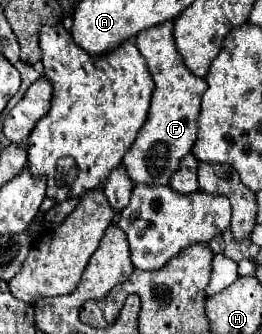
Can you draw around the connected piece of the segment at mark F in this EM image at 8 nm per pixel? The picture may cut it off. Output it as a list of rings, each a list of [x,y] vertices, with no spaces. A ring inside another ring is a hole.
[[[160,23],[142,31],[136,37],[136,47],[144,55],[150,75],[154,79],[154,93],[150,113],[140,129],[134,145],[124,155],[122,165],[134,185],[168,185],[170,177],[178,171],[180,159],[192,151],[198,135],[200,99],[206,91],[206,81],[192,75],[184,65],[172,37],[172,23]]]

